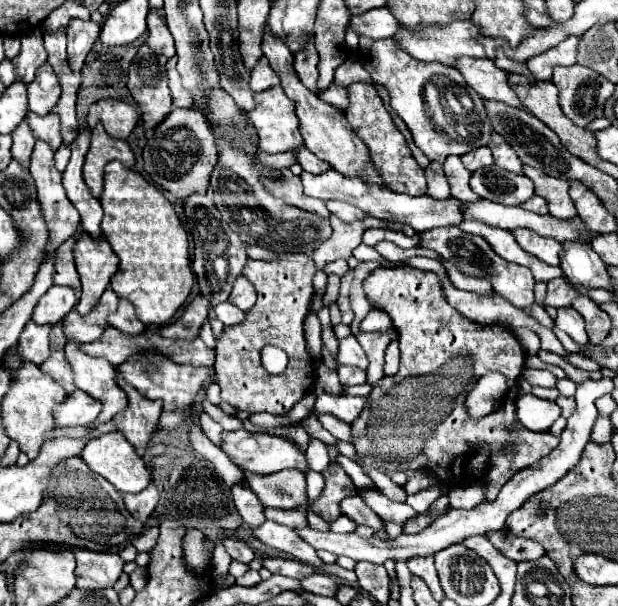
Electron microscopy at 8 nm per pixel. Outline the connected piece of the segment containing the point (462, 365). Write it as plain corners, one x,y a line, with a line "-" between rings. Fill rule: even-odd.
410,266
394,270
378,268
362,282
362,288
374,308
390,314
402,352
398,374
384,376
376,388
372,388
362,414
352,422
350,444
356,448
358,456
362,456
364,466
434,472
442,464
445,470
437,473
439,481
457,485
466,478
468,458
488,444
490,458
484,474
484,500
494,502
500,488
516,472
536,464
560,444
558,436
550,432
530,432
518,422
516,392
508,394
506,404
500,410
480,420
472,420
466,412
466,394
486,372
498,370
506,376
512,390
518,386
526,352
508,326
482,326
462,316
446,302
434,272
-
455,465
457,469
453,468

